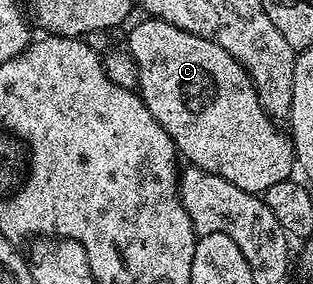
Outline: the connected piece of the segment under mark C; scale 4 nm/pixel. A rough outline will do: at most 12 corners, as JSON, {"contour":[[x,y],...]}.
{"contour":[[143,18],[139,97],[188,165],[256,194],[292,137],[217,42]]}

